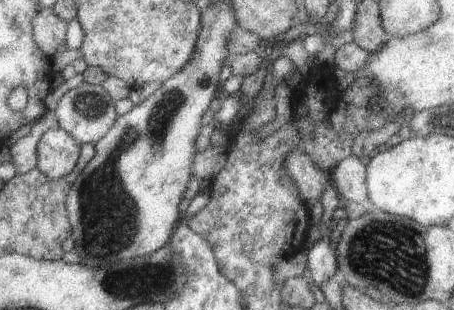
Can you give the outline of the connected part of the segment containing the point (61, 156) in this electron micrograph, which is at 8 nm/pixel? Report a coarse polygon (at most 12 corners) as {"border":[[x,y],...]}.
{"border":[[67,129],[39,141],[39,171],[53,181],[77,169],[81,143]]}

